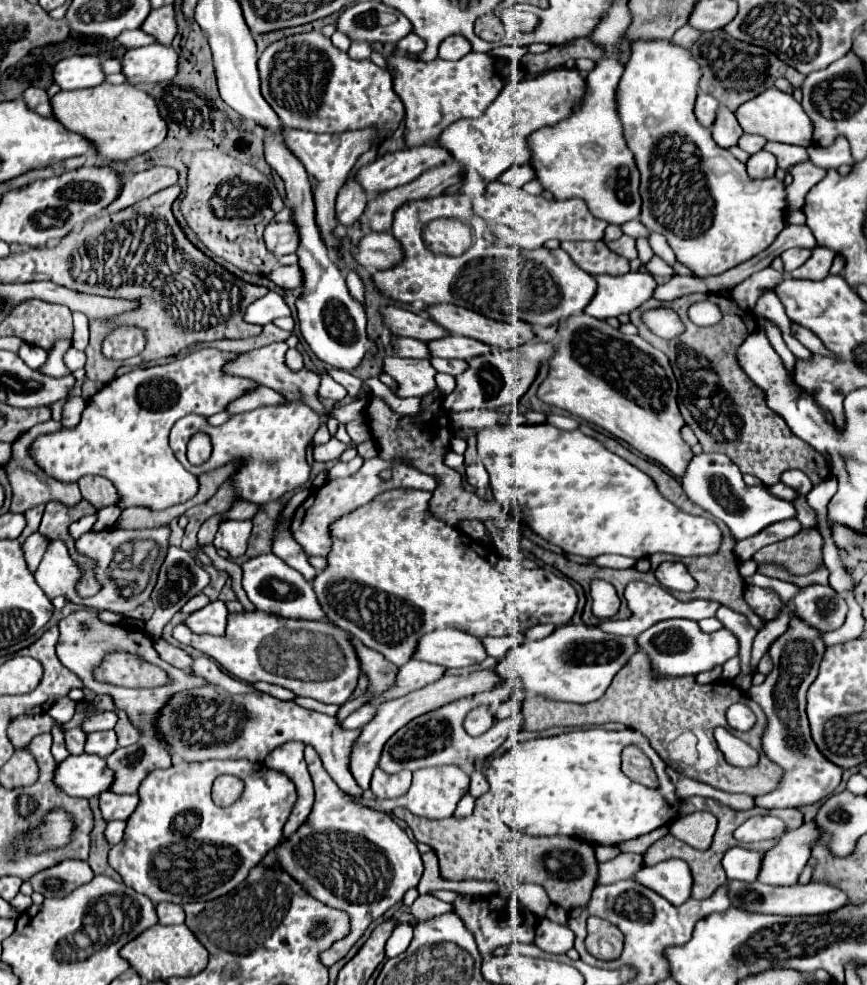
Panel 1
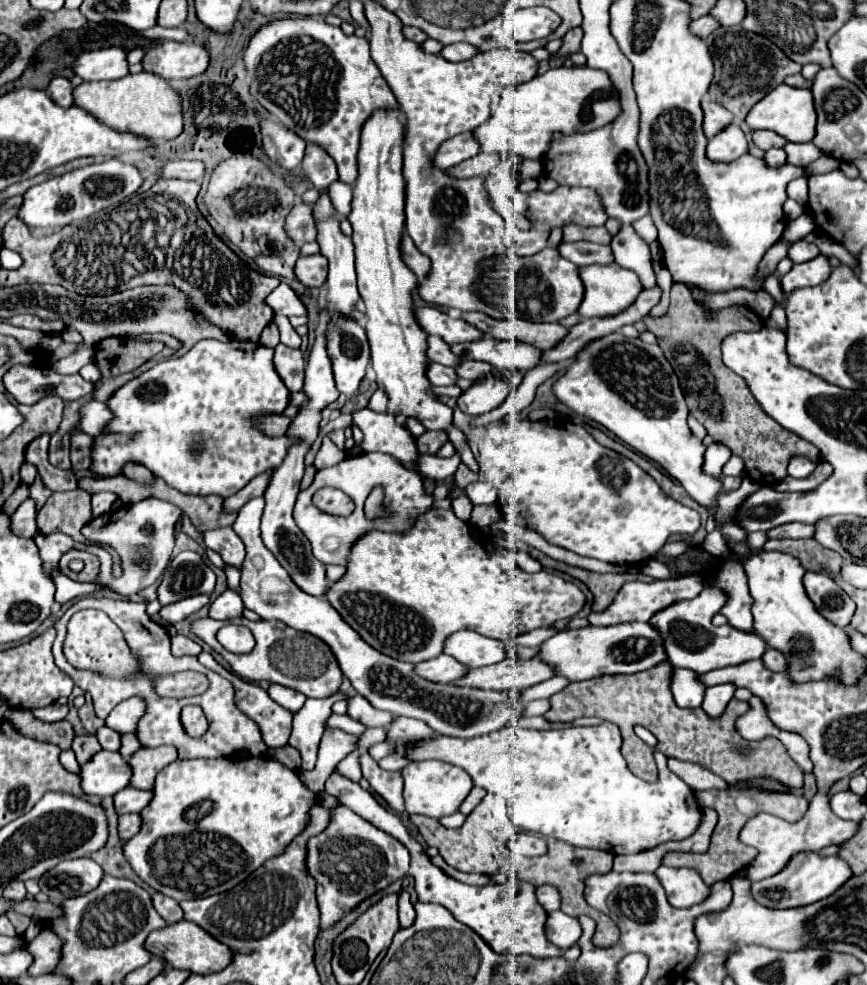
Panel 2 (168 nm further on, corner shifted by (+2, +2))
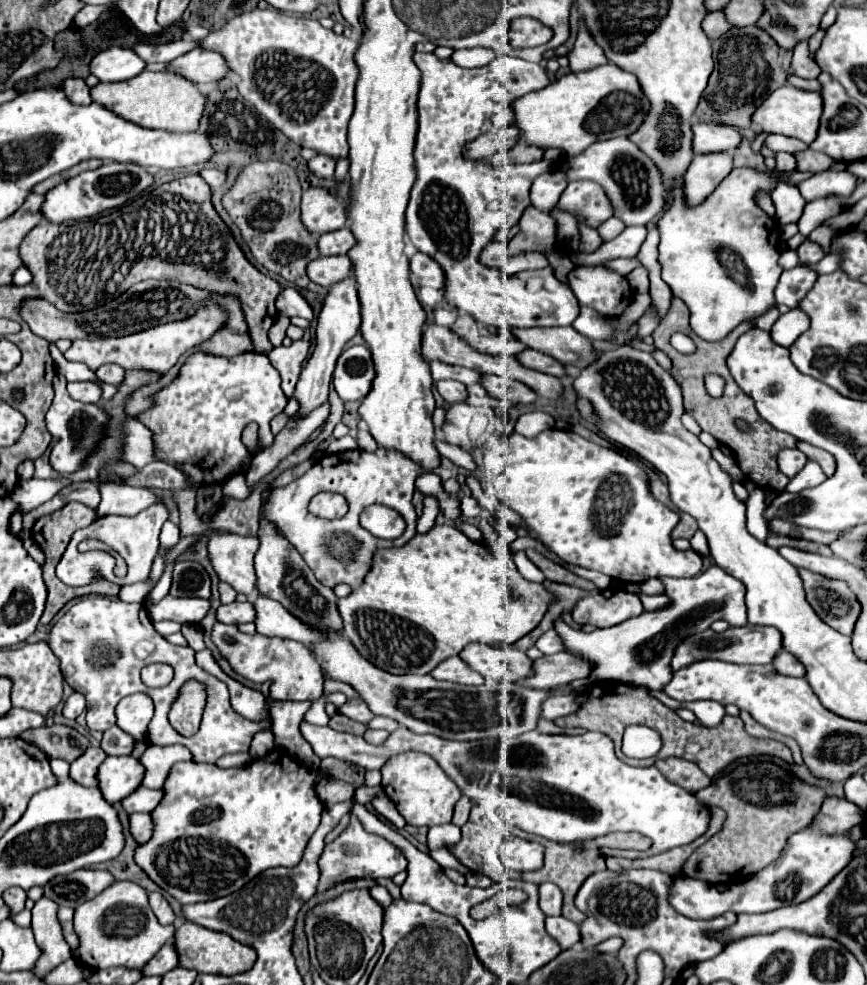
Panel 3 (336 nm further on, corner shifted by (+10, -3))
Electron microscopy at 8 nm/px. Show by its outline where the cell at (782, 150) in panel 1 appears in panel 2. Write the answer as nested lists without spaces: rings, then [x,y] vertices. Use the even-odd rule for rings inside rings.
[[[788,143],[788,145],[784,147],[784,151],[788,153],[788,163],[792,163],[792,165],[802,165],[802,167],[808,167],[808,165],[814,163],[818,157],[824,155],[814,143]]]

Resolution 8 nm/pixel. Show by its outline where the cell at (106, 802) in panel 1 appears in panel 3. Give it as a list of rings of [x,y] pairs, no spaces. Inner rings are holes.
[[[140,786],[138,790],[134,790],[134,794],[126,796],[120,804],[128,814],[132,814],[132,812],[152,812],[158,806],[160,798],[162,798],[162,790],[150,790],[150,788]]]

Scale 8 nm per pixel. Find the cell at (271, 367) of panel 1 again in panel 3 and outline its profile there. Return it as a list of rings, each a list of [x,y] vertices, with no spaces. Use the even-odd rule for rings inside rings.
[[[298,340],[298,342],[292,342],[292,346],[288,348],[278,346],[268,354],[272,366],[280,372],[281,388],[287,398],[292,397],[294,393],[298,374],[308,356],[308,348],[310,348],[308,340]]]

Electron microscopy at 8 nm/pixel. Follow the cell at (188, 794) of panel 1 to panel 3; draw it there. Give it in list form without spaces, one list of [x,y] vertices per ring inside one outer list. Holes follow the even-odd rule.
[[[282,750],[252,760],[242,768],[218,768],[216,764],[178,762],[162,788],[166,798],[152,810],[154,834],[150,842],[134,850],[134,862],[180,904],[194,904],[228,896],[240,890],[256,874],[276,866],[296,866],[310,836],[316,832],[322,802],[314,792],[314,774]]]

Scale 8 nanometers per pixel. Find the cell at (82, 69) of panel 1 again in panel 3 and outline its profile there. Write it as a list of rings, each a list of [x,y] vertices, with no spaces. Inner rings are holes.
[[[108,48],[96,54],[90,62],[90,74],[100,82],[122,82],[130,80],[144,70],[144,62],[128,48]]]

